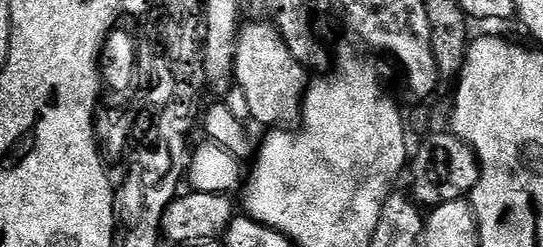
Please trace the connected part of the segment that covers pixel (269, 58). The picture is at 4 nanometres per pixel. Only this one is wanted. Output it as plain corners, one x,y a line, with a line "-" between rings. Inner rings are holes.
264,19
257,20
254,24
240,25
237,34
237,49
234,54
233,78
236,87
243,90
247,98
247,110
249,120
257,124
269,124
265,126
289,126
298,119
301,114
301,106
305,98
307,79
305,80
306,65
293,57
293,51
285,44
285,39
280,32
273,27
272,23

